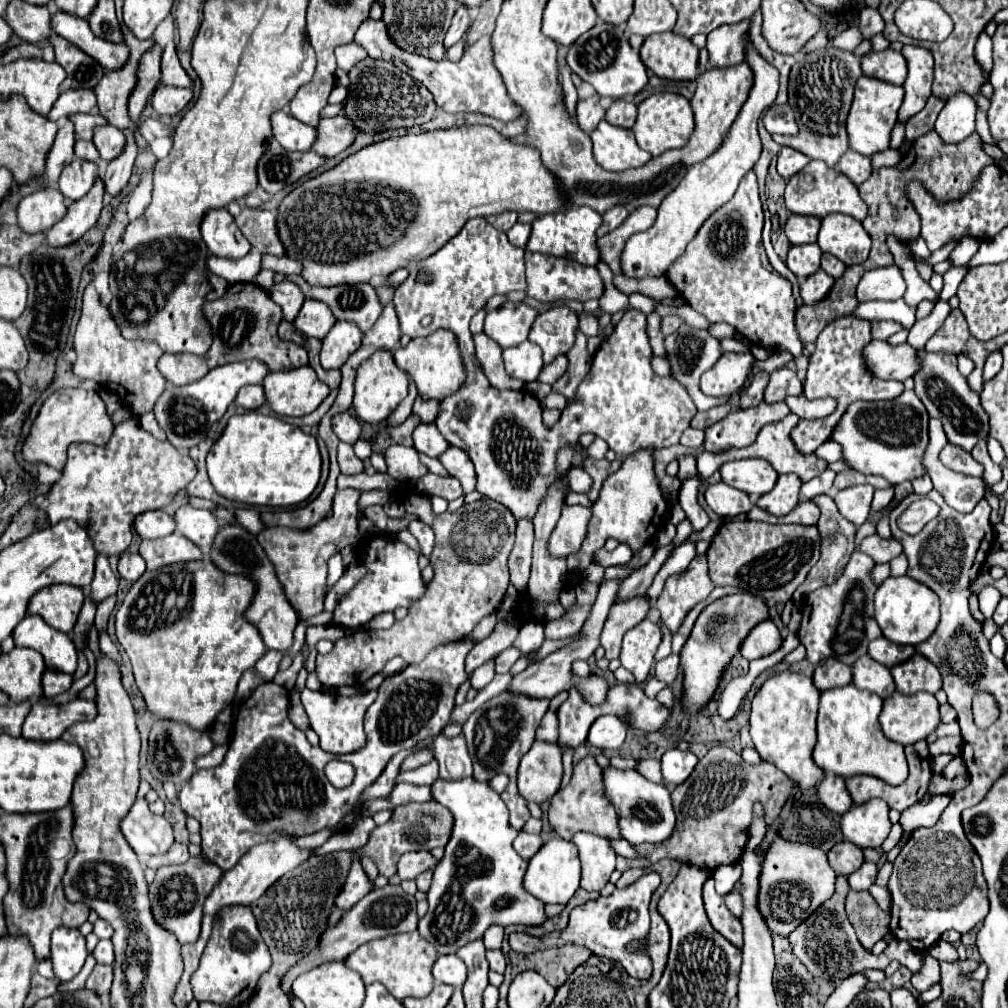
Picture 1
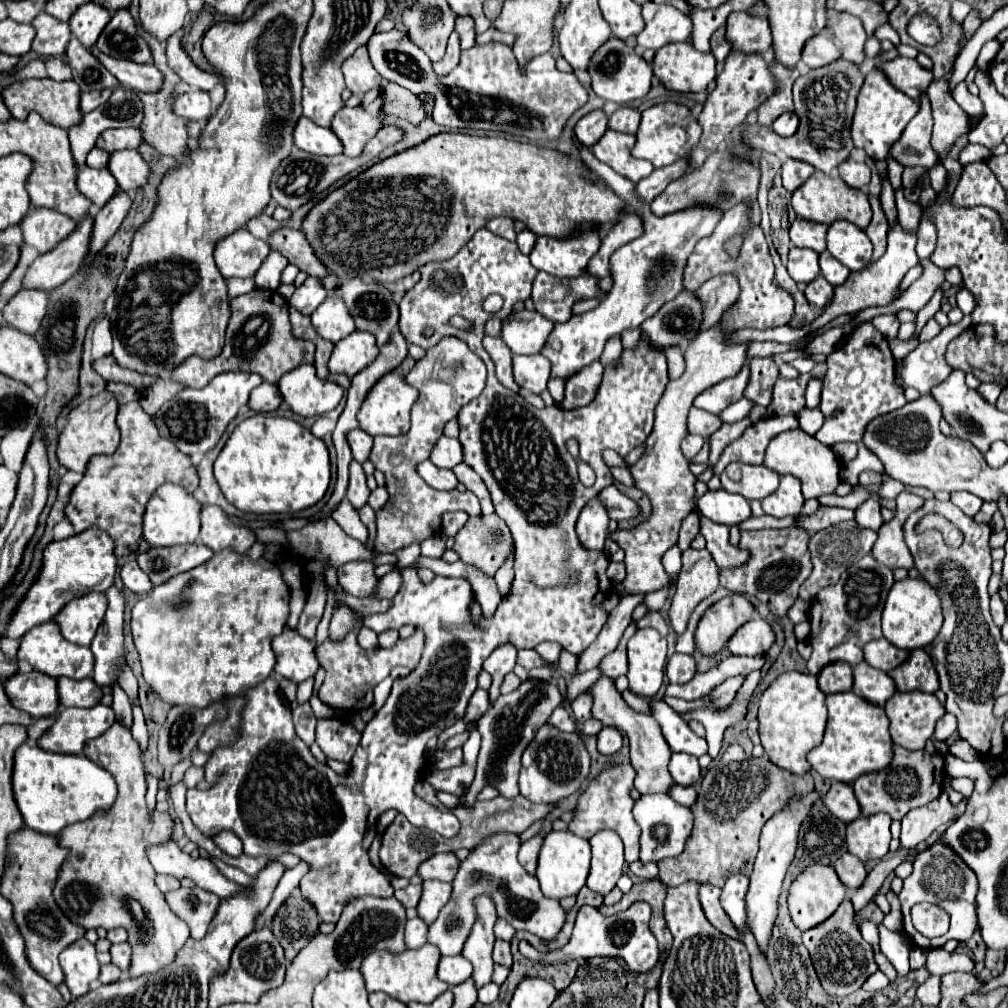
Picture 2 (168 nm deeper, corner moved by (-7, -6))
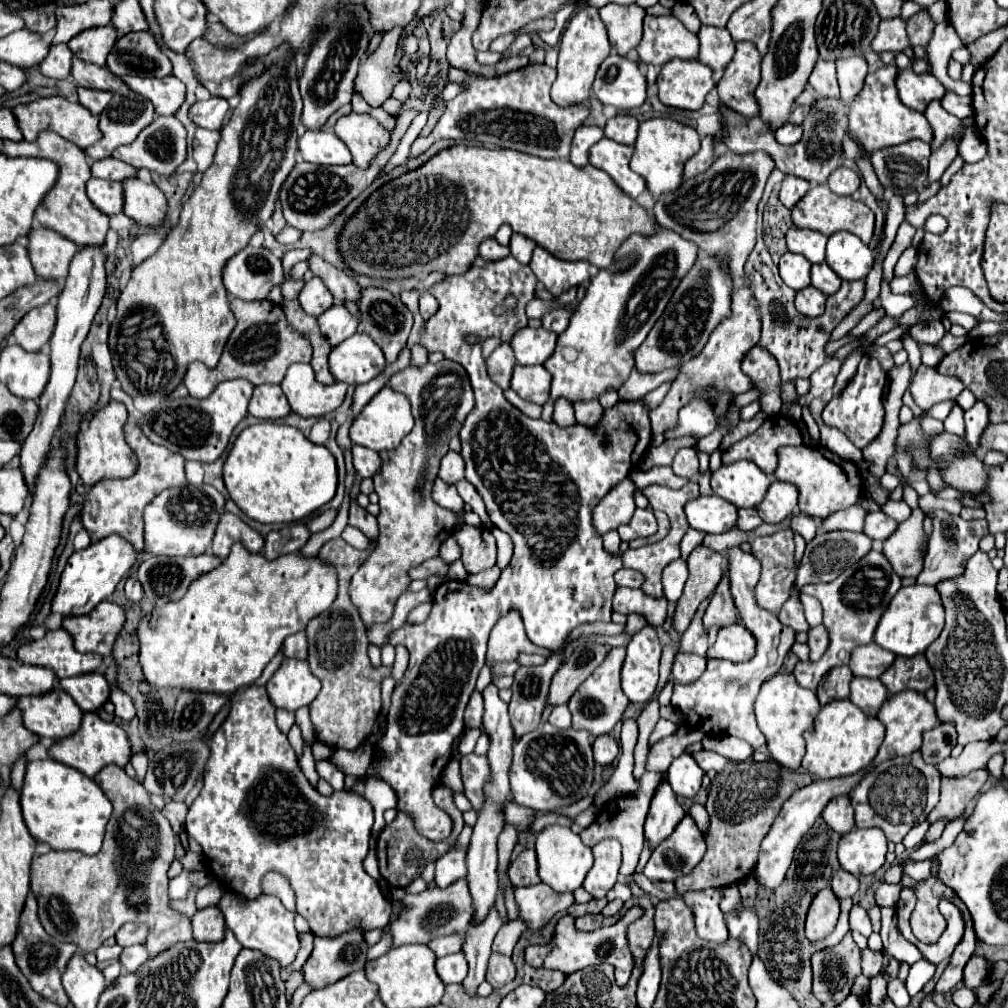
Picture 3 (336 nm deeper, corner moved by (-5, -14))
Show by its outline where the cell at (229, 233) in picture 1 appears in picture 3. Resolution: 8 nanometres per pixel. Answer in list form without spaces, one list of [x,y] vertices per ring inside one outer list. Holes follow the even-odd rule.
[[[244,247],[236,253],[222,271],[224,287],[238,299],[244,301],[258,301],[266,299],[268,291],[274,285],[284,281],[282,263],[276,255],[272,255],[264,247]]]

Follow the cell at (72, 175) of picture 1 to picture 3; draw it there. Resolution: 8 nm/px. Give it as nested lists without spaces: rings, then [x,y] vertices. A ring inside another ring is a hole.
[[[90,179],[86,183],[88,199],[106,215],[122,211],[122,185],[106,179]]]

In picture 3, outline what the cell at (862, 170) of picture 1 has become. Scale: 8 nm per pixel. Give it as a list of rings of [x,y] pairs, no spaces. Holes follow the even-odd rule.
[[[838,167],[828,179],[828,187],[836,195],[854,195],[860,187],[860,175],[848,167]]]

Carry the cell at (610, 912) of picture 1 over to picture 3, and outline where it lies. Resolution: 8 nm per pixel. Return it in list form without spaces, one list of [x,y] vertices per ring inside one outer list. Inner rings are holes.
[[[634,905],[630,907],[630,911],[626,911],[618,923],[610,925],[610,927],[602,927],[602,929],[596,929],[596,931],[580,931],[576,929],[574,925],[574,917],[572,915],[564,915],[558,925],[556,925],[556,935],[554,939],[550,941],[550,945],[546,947],[526,947],[524,951],[524,957],[526,957],[526,963],[532,965],[532,967],[546,967],[546,969],[560,969],[562,973],[570,975],[574,971],[580,971],[584,967],[590,967],[590,965],[600,965],[600,963],[610,963],[616,967],[616,981],[622,985],[628,983],[630,975],[632,975],[632,969],[634,969],[634,955],[628,947],[628,925],[634,923],[636,919],[640,919],[644,915],[644,909]]]

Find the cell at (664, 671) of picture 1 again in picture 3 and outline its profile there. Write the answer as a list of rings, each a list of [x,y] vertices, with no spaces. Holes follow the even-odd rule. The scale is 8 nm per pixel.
[[[678,653],[672,667],[672,681],[674,683],[692,683],[696,681],[706,669],[706,657],[690,655],[690,653]]]

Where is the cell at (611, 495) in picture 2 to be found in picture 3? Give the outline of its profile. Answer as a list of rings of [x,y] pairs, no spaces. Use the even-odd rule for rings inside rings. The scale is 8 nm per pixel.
[[[636,509],[634,517],[628,525],[620,525],[618,533],[622,541],[632,541],[638,537],[648,537],[656,533],[656,519],[650,509]]]

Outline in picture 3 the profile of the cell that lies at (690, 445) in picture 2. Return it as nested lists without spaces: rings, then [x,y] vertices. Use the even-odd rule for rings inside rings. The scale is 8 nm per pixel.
[[[684,447],[676,453],[674,457],[674,463],[672,463],[672,469],[676,475],[682,475],[682,477],[696,477],[698,475],[698,453],[694,447]]]

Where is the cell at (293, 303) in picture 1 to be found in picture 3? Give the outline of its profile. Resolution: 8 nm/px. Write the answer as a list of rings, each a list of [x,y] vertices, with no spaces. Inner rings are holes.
[[[312,277],[312,279],[304,285],[304,289],[300,291],[298,301],[300,301],[300,307],[302,307],[308,315],[318,317],[318,315],[324,313],[328,307],[332,307],[334,297],[332,297],[332,293],[324,287],[324,283],[322,283],[320,279]]]

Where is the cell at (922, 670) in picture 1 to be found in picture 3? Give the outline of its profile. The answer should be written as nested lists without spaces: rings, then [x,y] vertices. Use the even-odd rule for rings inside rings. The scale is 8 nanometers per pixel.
[[[922,653],[914,657],[898,657],[892,663],[892,667],[884,671],[880,681],[886,685],[886,689],[892,695],[906,691],[906,689],[926,693],[930,687],[934,687],[932,669]]]

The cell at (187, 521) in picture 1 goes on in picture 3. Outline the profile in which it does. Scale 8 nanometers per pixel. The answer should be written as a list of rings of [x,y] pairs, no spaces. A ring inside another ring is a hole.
[[[224,513],[216,525],[216,533],[212,539],[212,553],[220,559],[224,559],[230,553],[230,547],[234,543],[242,543],[248,551],[252,553],[260,553],[264,547],[264,539],[260,533],[256,533],[254,529],[250,529],[244,521],[240,521],[236,515],[232,513]]]

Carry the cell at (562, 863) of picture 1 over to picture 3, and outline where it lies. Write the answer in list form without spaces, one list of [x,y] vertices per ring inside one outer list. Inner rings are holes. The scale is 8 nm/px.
[[[552,825],[542,829],[536,835],[536,853],[538,853],[540,881],[546,883],[556,893],[572,893],[574,889],[582,887],[582,881],[592,867],[592,851],[580,841],[576,833],[570,831],[570,827]]]

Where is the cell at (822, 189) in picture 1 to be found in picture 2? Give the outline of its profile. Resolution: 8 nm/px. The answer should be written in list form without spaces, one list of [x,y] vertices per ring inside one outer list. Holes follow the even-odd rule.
[[[816,171],[802,187],[798,187],[792,193],[792,207],[798,217],[802,217],[806,221],[824,223],[824,225],[832,225],[838,219],[846,219],[846,221],[858,225],[860,229],[866,229],[872,219],[870,201],[864,191],[848,187],[838,175],[822,175],[822,171]]]

